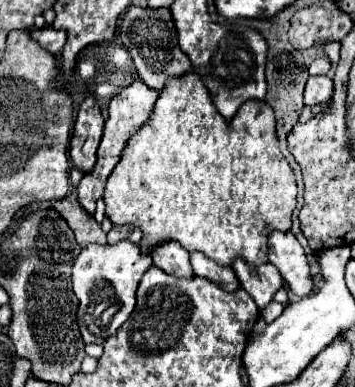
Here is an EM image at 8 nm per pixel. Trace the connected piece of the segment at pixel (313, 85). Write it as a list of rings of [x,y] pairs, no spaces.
[[[320,75],[320,77],[310,77],[306,81],[306,89],[304,89],[306,105],[320,105],[330,101],[330,97],[332,97],[332,79]]]

